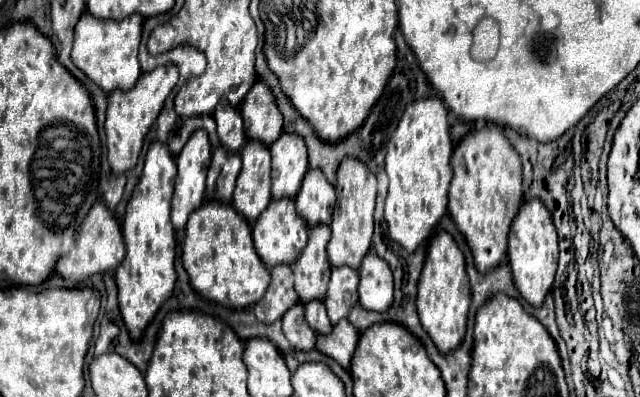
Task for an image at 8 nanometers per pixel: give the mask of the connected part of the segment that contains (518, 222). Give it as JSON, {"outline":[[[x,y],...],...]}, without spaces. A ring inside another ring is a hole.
{"outline":[[[527,200],[521,204],[519,214],[513,220],[511,232],[509,232],[509,266],[513,270],[515,286],[519,288],[521,296],[531,306],[541,306],[545,296],[549,294],[553,286],[553,278],[557,272],[557,260],[559,260],[559,246],[557,246],[557,230],[553,226],[549,210],[539,200]]]}

